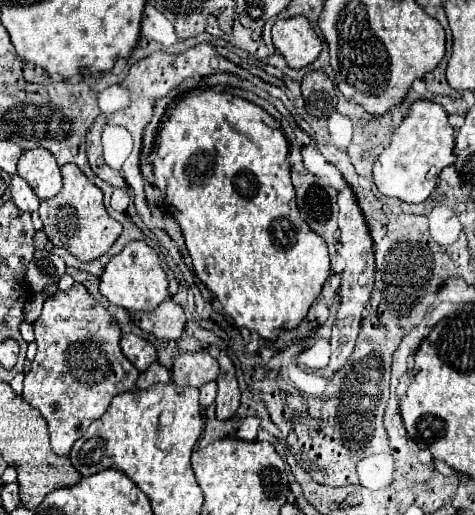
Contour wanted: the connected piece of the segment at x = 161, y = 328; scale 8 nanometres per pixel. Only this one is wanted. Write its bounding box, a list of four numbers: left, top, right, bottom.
[130,300,186,340]

